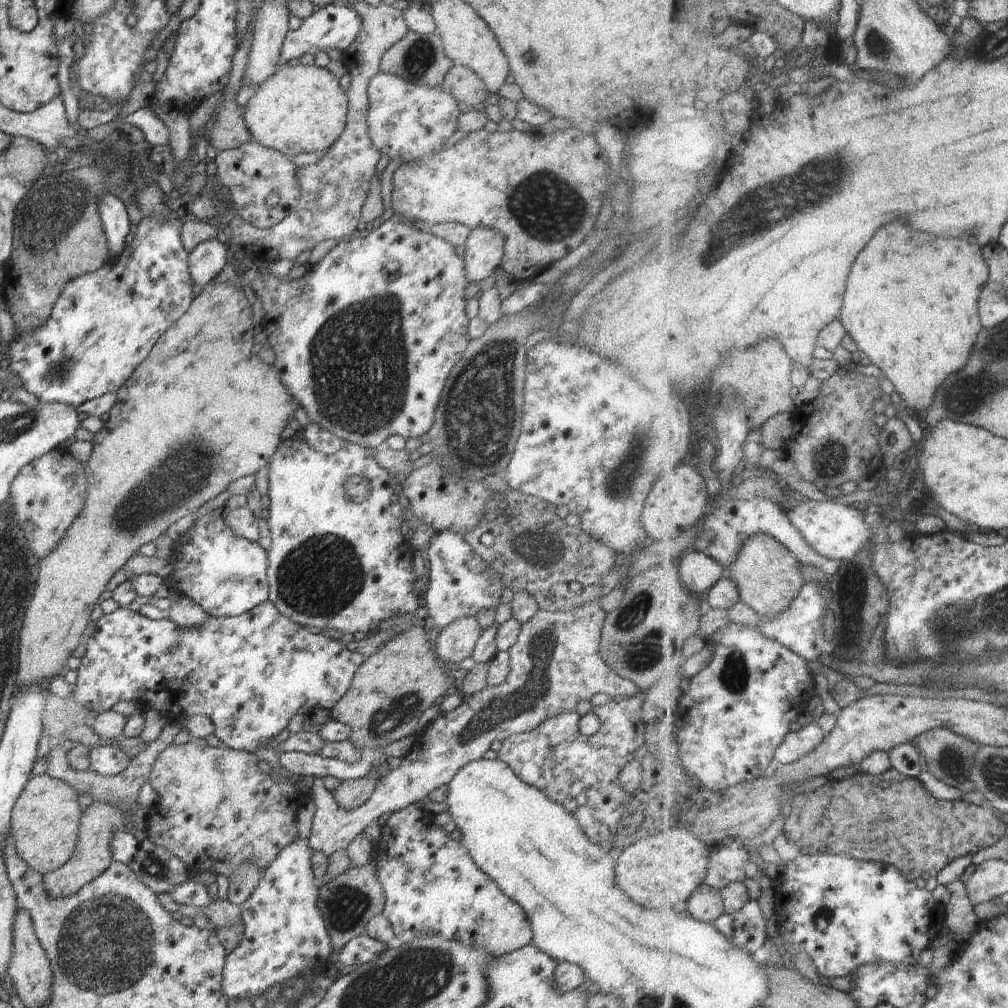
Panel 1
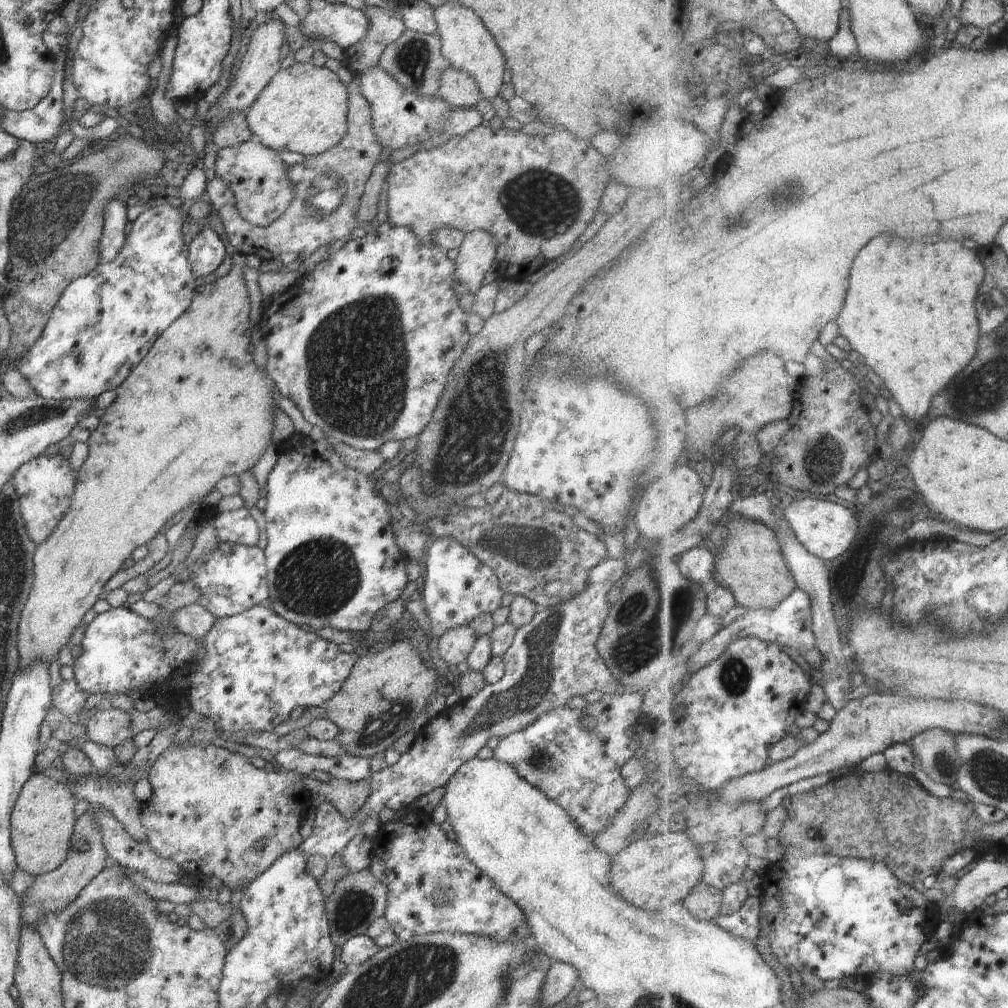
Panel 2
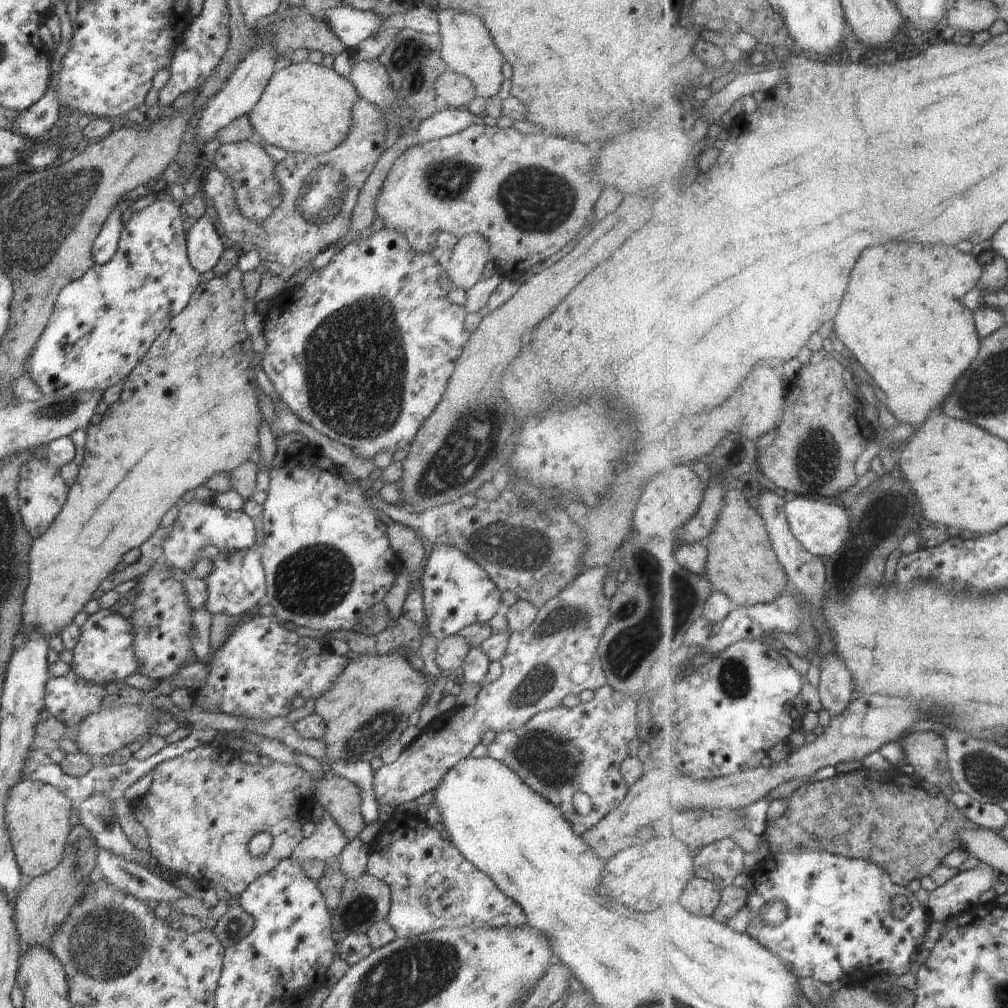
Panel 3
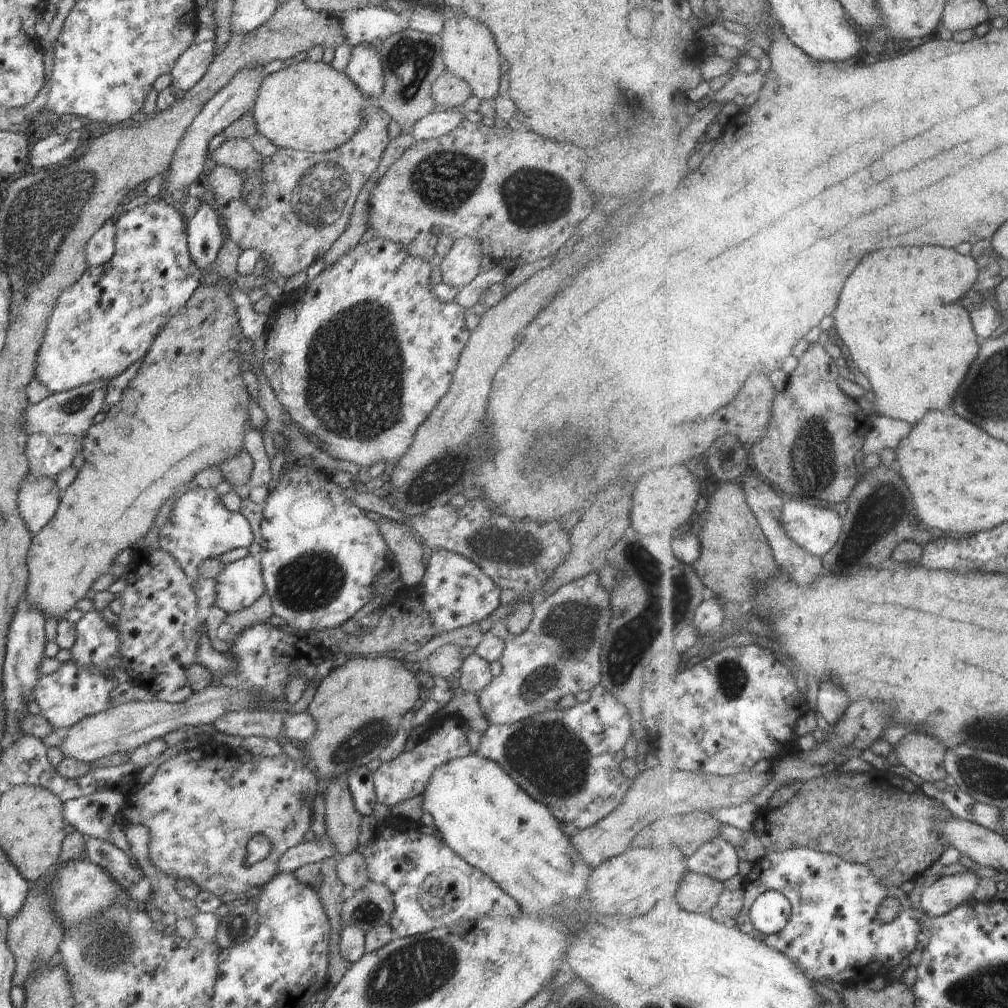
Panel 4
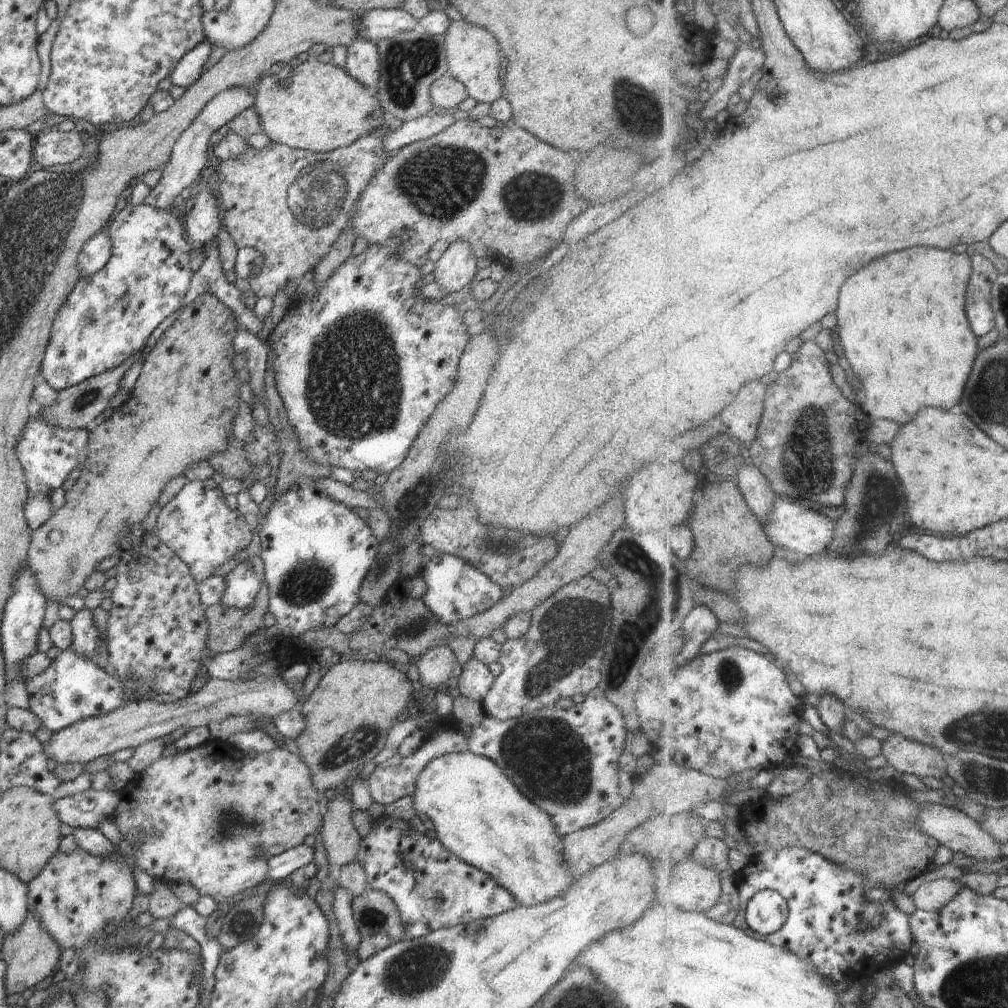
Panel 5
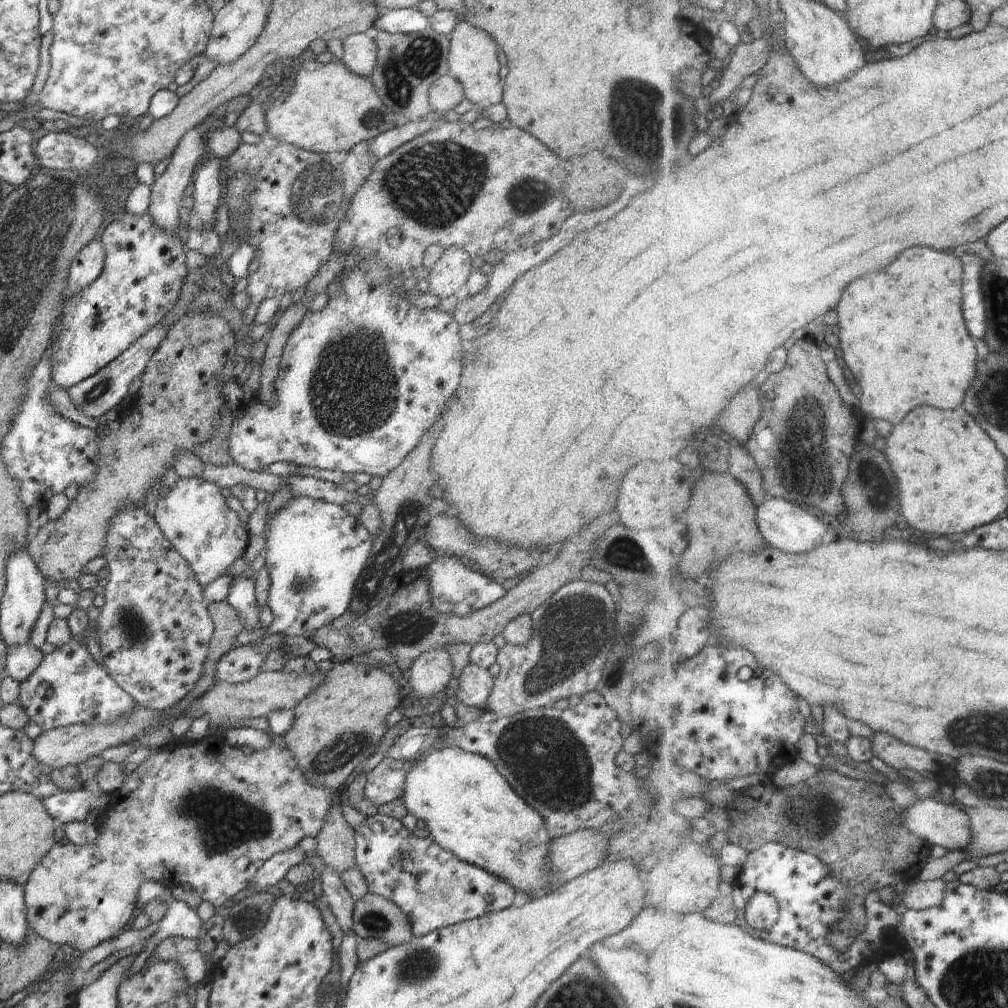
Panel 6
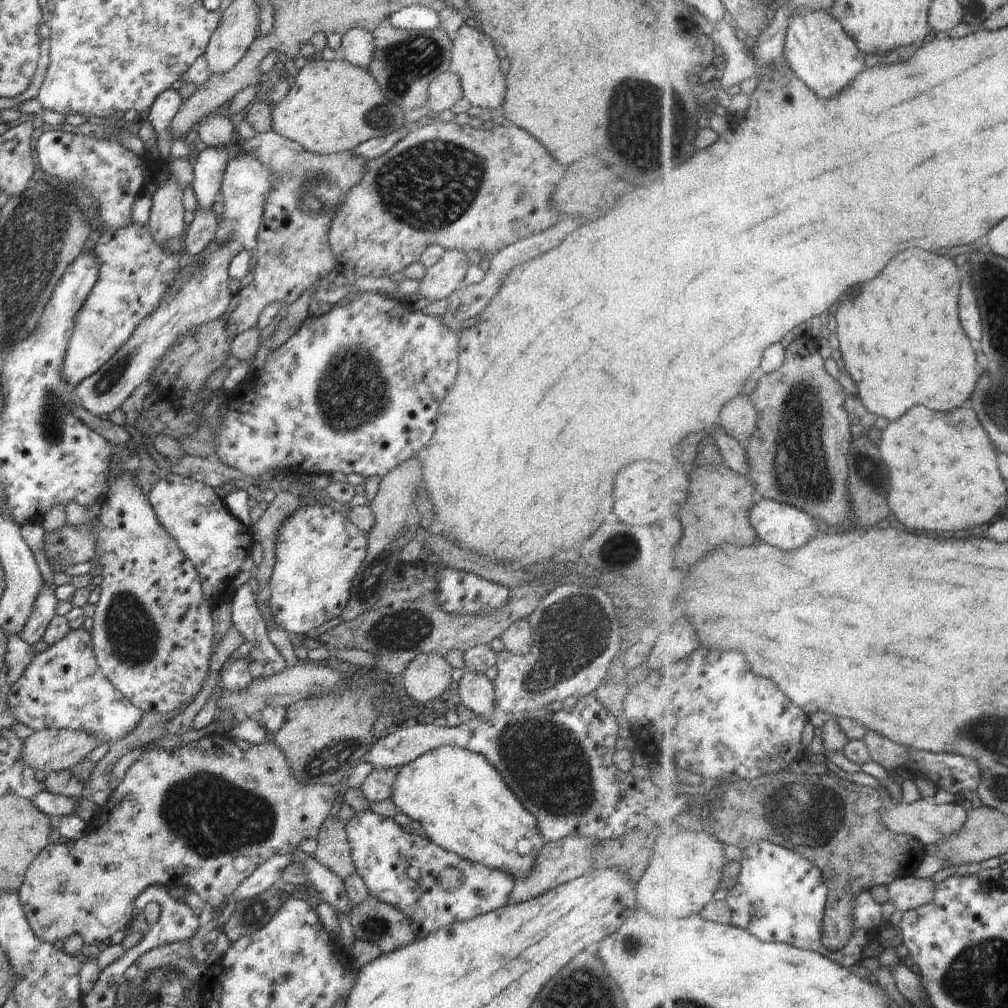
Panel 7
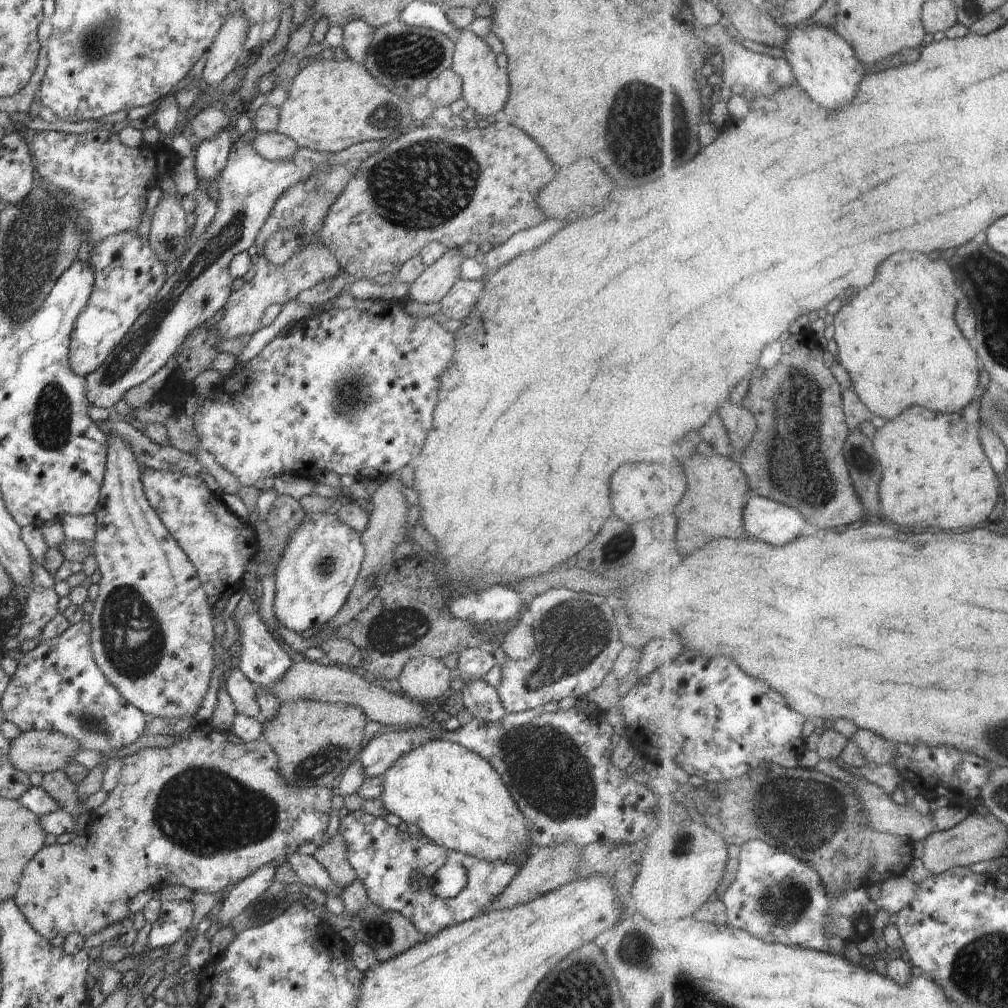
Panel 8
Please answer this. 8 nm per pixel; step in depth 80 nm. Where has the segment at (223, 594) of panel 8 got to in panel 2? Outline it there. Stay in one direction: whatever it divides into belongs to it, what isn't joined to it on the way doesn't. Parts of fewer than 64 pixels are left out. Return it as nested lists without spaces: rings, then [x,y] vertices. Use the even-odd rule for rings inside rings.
[[[246,507],[233,511],[216,511],[214,528],[220,542],[255,547],[259,541],[259,526]]]

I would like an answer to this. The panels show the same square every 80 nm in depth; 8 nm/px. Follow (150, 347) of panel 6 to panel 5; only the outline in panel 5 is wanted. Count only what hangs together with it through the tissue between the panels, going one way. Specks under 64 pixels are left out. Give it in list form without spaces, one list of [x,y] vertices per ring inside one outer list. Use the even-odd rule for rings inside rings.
[[[144,349],[134,354],[128,361],[120,366],[117,366],[111,371],[103,372],[98,376],[90,377],[80,384],[71,386],[70,388],[59,391],[57,399],[49,407],[34,407],[37,411],[33,413],[34,418],[38,416],[42,421],[46,421],[49,425],[60,427],[61,429],[90,429],[90,423],[102,414],[110,399],[115,396],[118,391],[120,380],[126,370],[141,356]]]

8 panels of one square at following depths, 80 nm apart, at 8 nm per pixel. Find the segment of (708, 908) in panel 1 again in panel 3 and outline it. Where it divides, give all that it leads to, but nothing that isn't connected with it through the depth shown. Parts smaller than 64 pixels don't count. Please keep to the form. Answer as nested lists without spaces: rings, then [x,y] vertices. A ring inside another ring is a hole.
[[[696,877],[680,901],[694,914],[712,917],[723,902],[723,889],[715,882]]]

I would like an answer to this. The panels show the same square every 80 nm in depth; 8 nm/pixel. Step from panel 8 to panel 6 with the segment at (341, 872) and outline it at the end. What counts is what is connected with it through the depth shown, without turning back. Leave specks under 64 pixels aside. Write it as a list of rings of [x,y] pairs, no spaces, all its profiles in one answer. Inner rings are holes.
[[[335,801],[329,808],[326,820],[315,837],[316,853],[326,866],[332,866],[341,872],[356,867],[355,830],[342,815],[344,803]]]

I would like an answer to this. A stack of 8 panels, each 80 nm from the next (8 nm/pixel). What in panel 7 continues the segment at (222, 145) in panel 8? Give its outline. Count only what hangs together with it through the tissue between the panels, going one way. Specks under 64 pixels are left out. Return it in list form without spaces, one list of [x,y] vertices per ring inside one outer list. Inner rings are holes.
[[[206,147],[200,151],[194,164],[194,179],[191,183],[197,200],[197,214],[200,211],[210,211],[220,192],[223,174],[231,157],[231,149]]]

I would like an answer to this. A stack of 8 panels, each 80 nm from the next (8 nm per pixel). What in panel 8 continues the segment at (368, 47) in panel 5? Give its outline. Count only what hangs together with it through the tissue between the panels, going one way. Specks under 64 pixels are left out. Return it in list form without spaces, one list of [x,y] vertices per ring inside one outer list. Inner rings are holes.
[[[353,19],[343,27],[343,46],[346,56],[355,63],[362,64],[368,47],[372,44],[374,27],[363,19]]]

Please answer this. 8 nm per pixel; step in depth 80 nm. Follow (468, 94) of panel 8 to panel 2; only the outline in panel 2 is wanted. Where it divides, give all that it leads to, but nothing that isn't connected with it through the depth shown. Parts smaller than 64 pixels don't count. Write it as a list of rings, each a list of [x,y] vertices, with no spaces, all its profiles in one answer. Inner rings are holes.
[[[445,2],[433,9],[433,15],[437,24],[437,34],[441,40],[441,53],[452,67],[468,73],[480,87],[481,93],[488,100],[500,94],[502,78],[504,78],[505,56],[496,44],[490,32],[484,28],[480,18],[466,6],[460,6],[456,2]]]

